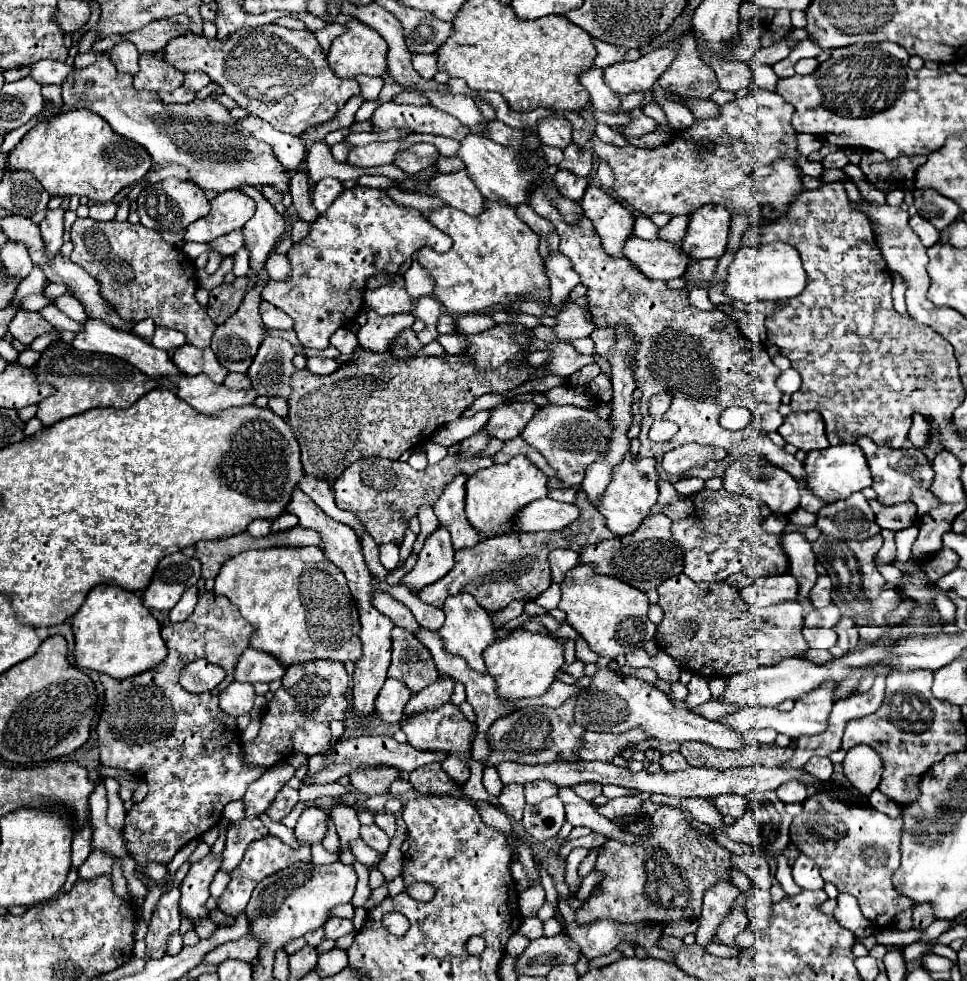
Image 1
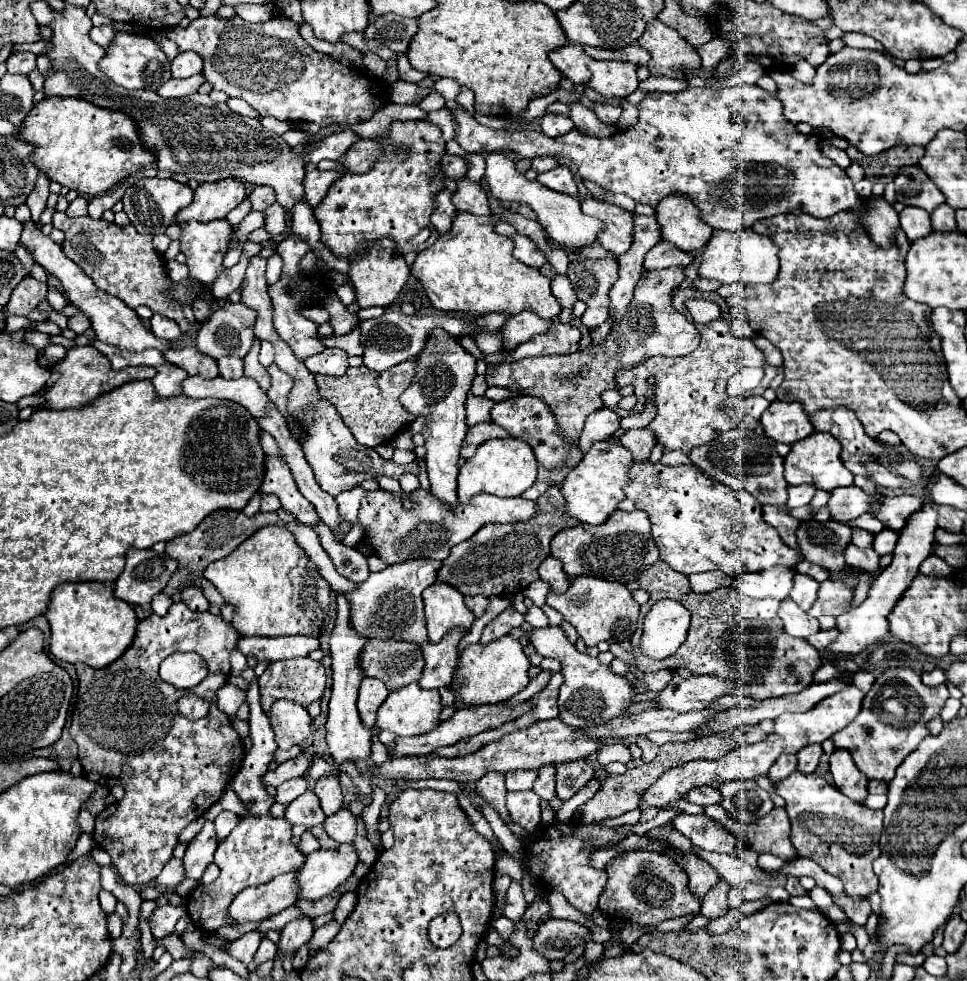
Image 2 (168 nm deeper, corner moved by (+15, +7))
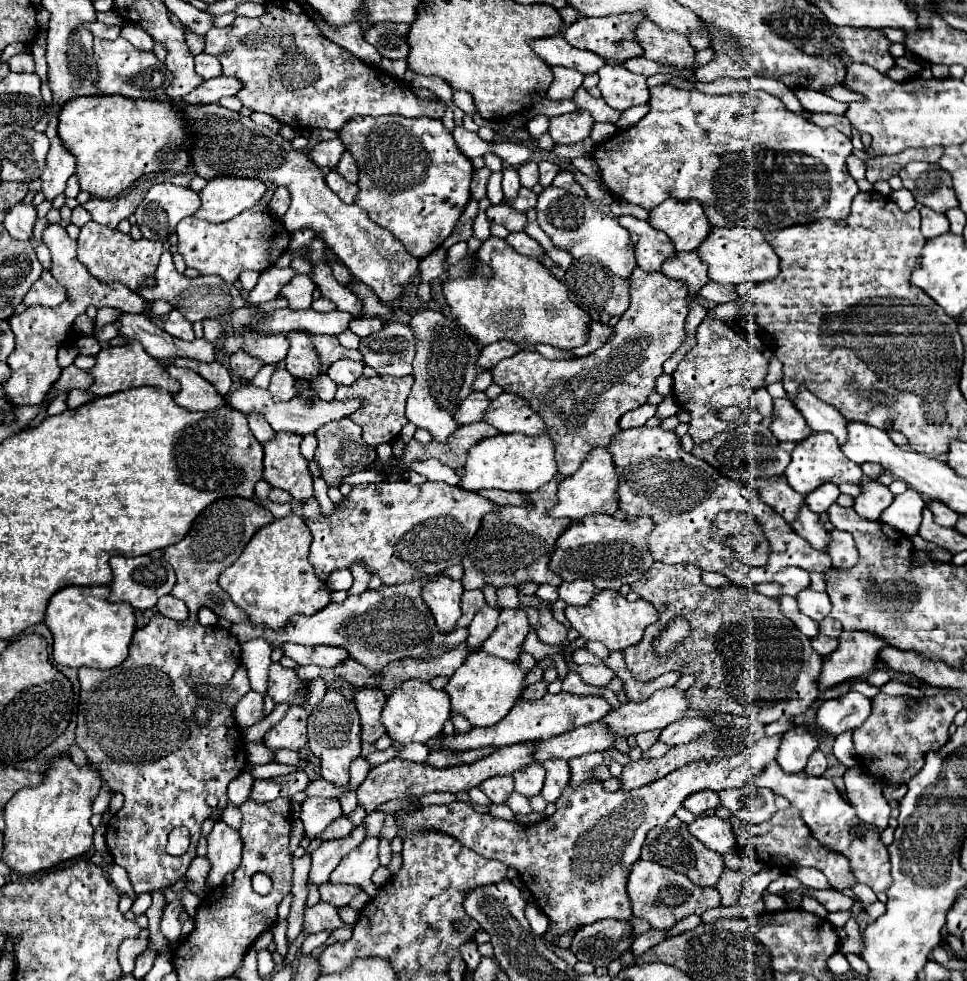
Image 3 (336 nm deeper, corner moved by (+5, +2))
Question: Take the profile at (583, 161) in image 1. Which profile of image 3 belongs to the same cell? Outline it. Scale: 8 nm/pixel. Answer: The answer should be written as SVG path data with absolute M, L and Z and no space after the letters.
M539 162L539 172L541 172L541 180L539 182L541 182L543 188L547 188L547 186L551 186L553 178L557 176L559 166L555 162Z

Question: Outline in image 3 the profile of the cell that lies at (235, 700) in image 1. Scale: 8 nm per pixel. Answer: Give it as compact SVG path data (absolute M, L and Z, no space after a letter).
M249 692L243 700L235 706L235 720L241 728L249 728L251 724L257 724L263 718L263 696L259 692Z

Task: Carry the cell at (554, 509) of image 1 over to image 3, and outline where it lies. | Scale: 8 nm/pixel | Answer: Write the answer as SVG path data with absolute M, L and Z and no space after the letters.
M405 480L359 484L347 496L347 504L347 508L335 508L329 518L321 516L317 522L305 520L313 534L309 558L321 580L327 580L337 568L349 568L353 560L363 560L383 584L411 582L413 578L461 564L483 516L501 508L461 486L443 482L413 486Z

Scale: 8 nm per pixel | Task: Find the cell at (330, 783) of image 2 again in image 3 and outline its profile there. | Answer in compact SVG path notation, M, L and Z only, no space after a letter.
M327 690L323 702L319 706L307 706L309 722L307 736L311 752L321 760L321 776L333 786L347 788L349 786L349 764L361 754L361 726L359 712L353 702L349 702L339 690Z

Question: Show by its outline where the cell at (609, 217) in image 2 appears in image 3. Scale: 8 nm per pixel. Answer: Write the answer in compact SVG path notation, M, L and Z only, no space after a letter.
M619 216L617 220L623 228L639 236L639 242L635 248L635 260L643 270L651 270L651 272L661 270L663 260L675 254L671 240L663 232L655 230L649 220L639 220L635 216Z

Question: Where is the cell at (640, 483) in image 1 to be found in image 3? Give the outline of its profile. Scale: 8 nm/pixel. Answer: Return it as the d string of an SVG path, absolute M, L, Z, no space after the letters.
M595 448L589 454L589 458L581 464L581 468L559 484L559 490L557 490L559 502L551 510L551 514L553 514L553 518L569 518L575 522L583 520L585 516L591 516L591 514L609 514L611 516L619 510L617 488L619 488L619 480L617 480L617 470L615 470L611 452L607 448Z

